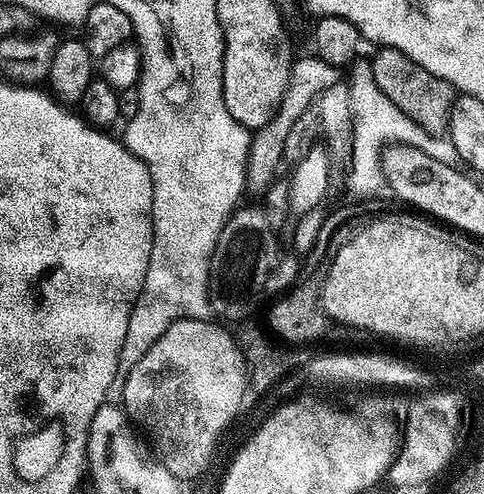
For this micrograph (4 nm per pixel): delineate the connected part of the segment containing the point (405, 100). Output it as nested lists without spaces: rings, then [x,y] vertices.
[[[380,47],[375,52],[376,54],[371,54],[370,60],[374,71],[374,83],[382,87],[382,95],[386,95],[386,99],[390,99],[390,103],[394,103],[394,107],[398,107],[402,115],[406,115],[414,124],[422,127],[422,131],[433,135],[447,134],[452,108],[458,96],[457,90],[453,89],[450,83],[446,83],[446,79],[426,71],[426,67],[402,55],[402,51]]]

